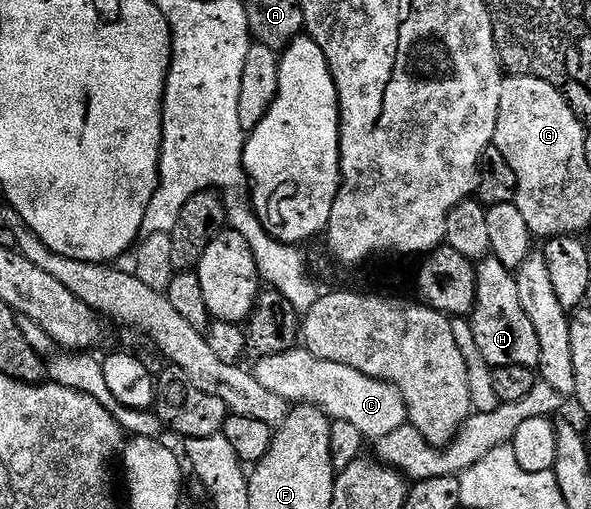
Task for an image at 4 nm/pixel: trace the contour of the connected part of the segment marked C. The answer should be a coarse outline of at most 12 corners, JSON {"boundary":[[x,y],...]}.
{"boundary":[[303,347],[251,371],[366,439],[408,422],[394,385]]}

